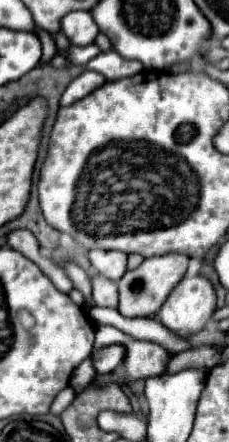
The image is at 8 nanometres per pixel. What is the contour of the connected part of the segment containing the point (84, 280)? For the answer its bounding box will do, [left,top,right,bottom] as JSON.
[66,264,94,312]

